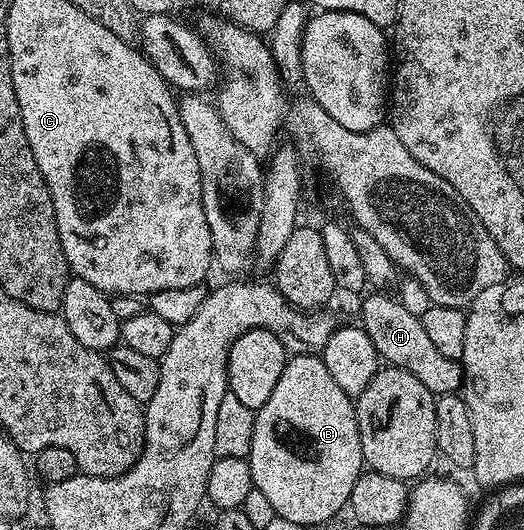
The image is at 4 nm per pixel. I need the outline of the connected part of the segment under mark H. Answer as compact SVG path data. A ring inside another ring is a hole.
M378 291L369 295L364 297L366 300L361 304L359 324L364 328L367 338L375 342L378 357L386 365L415 374L415 378L419 378L419 382L423 382L423 386L427 386L427 390L431 390L436 397L460 393L463 388L463 369L460 360L443 358L443 354L435 350L435 345L428 340L423 330L420 315L409 312L407 306L403 306L400 299L392 295Z

